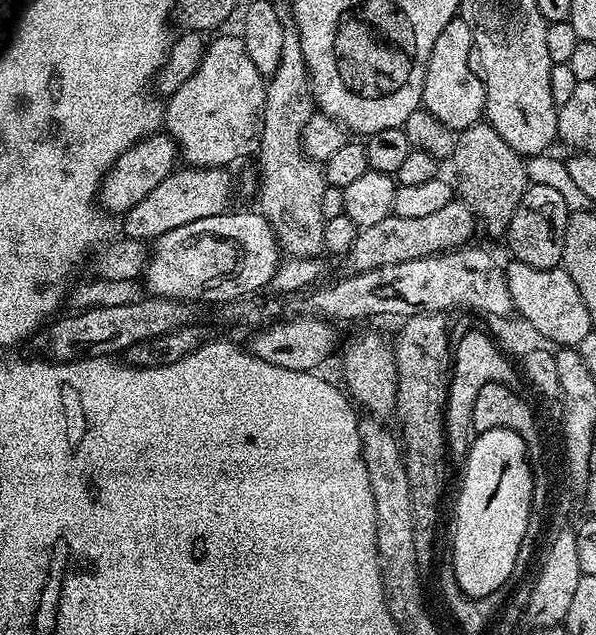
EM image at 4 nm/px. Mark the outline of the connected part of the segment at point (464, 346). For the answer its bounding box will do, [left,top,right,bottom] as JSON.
[443,330,517,460]

